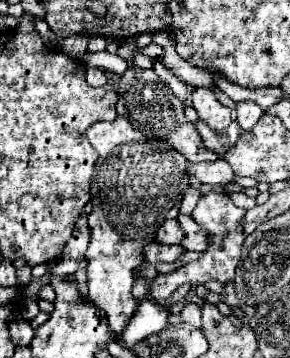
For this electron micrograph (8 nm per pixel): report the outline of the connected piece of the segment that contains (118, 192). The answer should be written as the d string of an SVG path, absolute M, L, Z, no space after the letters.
M125 117L93 123L87 129L87 139L99 153L91 179L93 211L87 221L91 231L85 253L89 261L87 297L107 313L113 329L123 329L137 305L131 295L133 267L143 263L143 247L155 241L159 225L177 219L183 193L189 187L187 159L167 141L147 137L135 129Z

